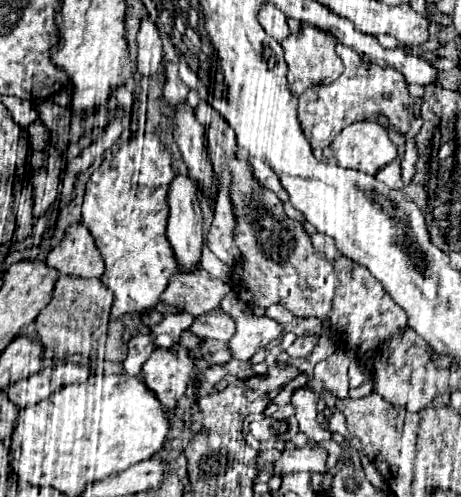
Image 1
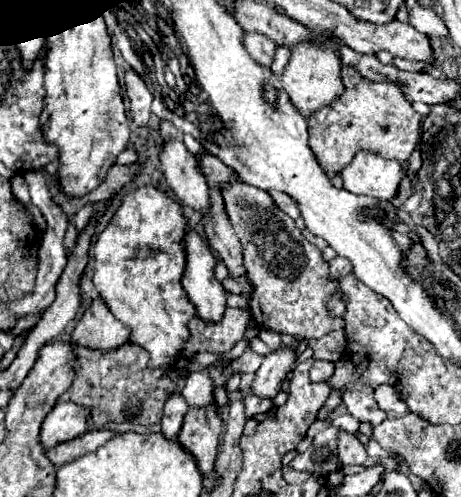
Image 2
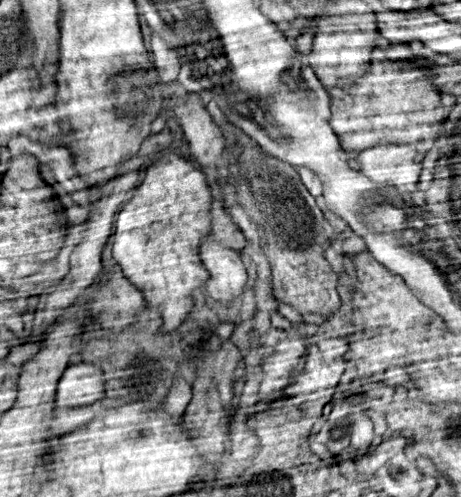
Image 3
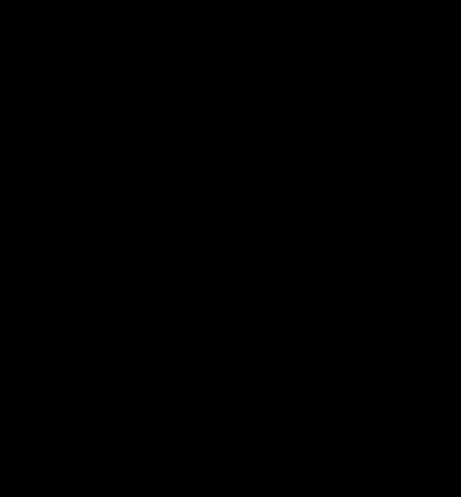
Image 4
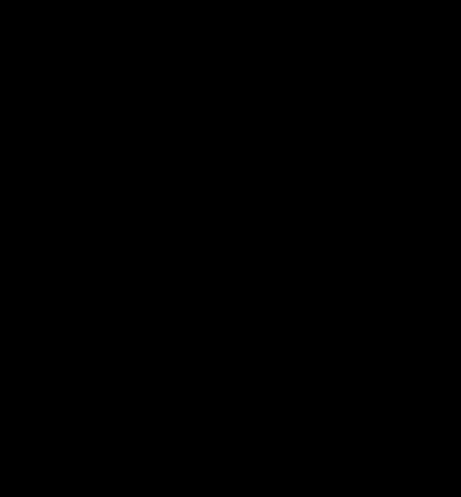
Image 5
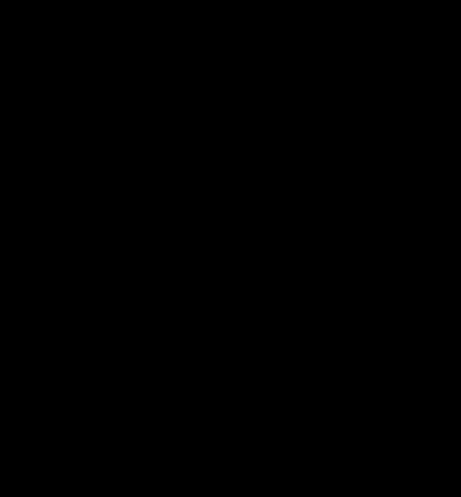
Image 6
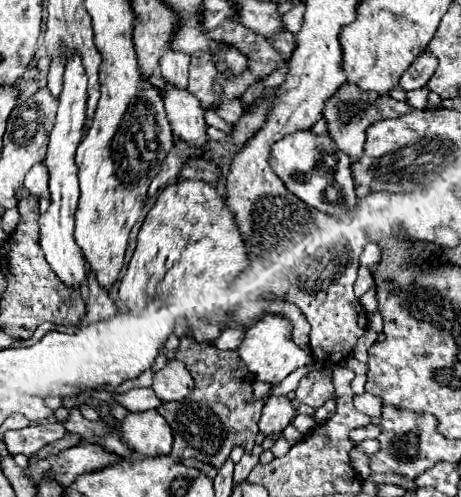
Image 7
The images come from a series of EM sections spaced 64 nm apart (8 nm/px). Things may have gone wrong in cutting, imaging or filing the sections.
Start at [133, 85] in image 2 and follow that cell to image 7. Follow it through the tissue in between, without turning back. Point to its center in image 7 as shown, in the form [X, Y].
[174, 64]

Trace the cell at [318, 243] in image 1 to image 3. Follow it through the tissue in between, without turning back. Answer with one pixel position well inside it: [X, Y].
[353, 244]

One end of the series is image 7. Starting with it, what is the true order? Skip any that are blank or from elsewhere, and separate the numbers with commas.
7, 3, 2, 1

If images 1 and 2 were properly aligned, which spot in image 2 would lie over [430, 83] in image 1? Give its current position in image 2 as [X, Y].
[432, 96]

